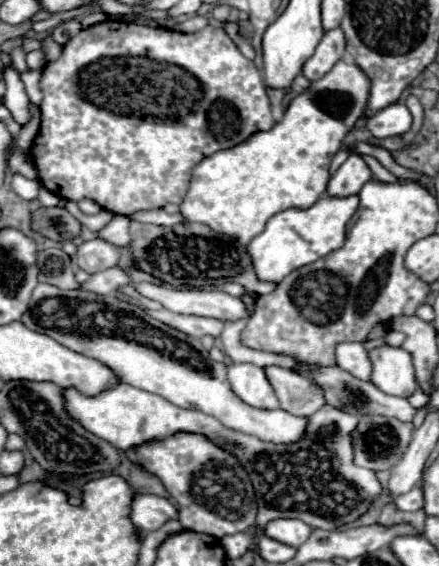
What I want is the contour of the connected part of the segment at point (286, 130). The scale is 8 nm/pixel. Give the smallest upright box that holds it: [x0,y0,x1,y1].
[181,59,369,245]

